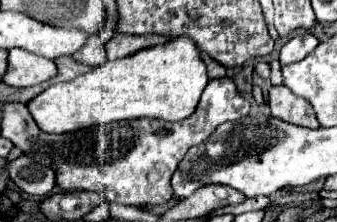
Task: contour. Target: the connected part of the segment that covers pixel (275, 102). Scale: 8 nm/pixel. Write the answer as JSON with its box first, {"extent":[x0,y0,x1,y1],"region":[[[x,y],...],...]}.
{"extent":[268,86,320,128],"region":[[[272,86],[268,98],[270,98],[268,104],[274,118],[304,128],[320,128],[310,104],[300,96],[296,96],[294,92],[290,92],[288,86]]]}

